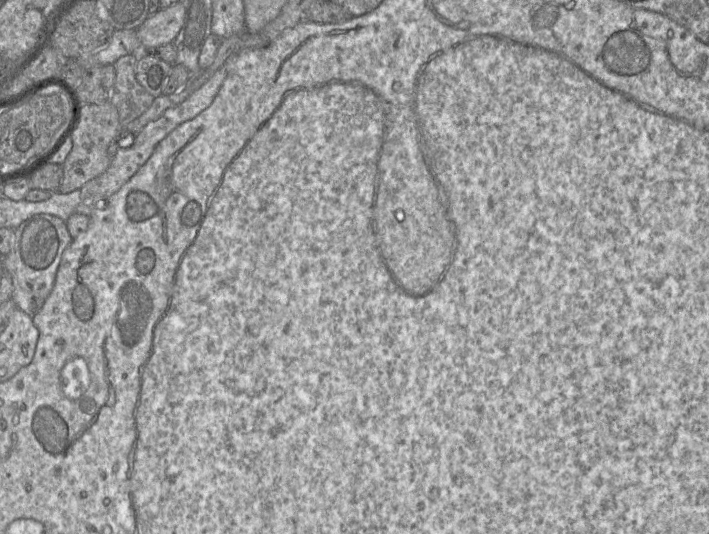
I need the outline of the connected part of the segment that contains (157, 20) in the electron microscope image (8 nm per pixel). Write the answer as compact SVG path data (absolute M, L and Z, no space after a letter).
M179 1L165 9L159 9L136 29L141 51L168 43L174 43L185 20L185 7Z

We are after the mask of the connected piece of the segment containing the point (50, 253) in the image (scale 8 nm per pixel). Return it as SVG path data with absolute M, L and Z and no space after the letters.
M37 214L26 219L14 229L14 233L14 245L3 257L4 270L13 282L11 300L18 309L33 317L41 310L53 290L63 253L72 237L66 222L51 214Z

